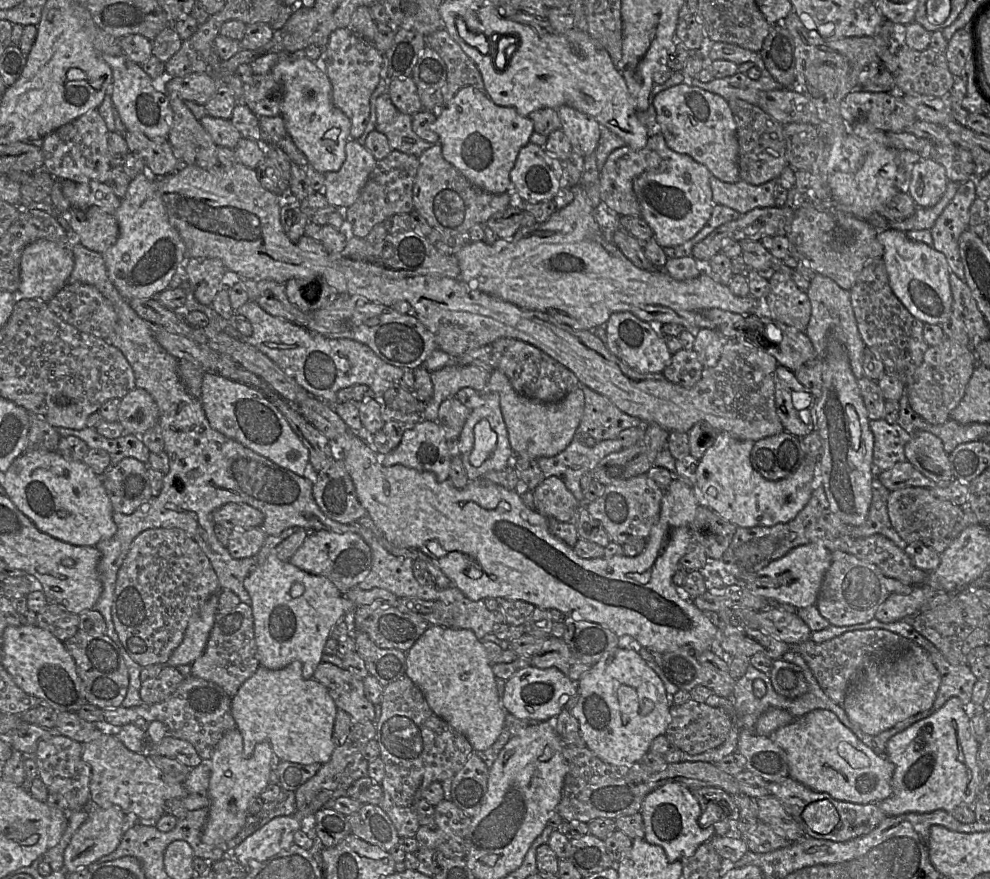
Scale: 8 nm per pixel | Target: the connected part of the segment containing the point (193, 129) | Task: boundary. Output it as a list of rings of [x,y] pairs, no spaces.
[[[169,93],[172,124],[167,136],[175,156],[182,165],[196,165],[210,169],[219,164],[217,145],[200,121],[176,93]]]

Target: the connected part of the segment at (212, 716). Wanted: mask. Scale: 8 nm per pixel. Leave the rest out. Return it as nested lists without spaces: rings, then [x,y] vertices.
[[[193,676],[185,678],[177,689],[164,701],[131,708],[102,709],[104,722],[117,729],[143,718],[147,722],[159,721],[164,724],[167,735],[188,741],[203,761],[209,761],[213,751],[223,735],[235,728],[231,715],[231,697],[218,685]]]

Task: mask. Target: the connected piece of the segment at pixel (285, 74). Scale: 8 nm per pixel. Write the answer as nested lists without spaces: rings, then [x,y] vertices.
[[[284,55],[270,73],[281,81],[284,94],[281,114],[285,127],[309,165],[321,173],[336,172],[343,165],[345,145],[350,138],[351,121],[332,103],[332,85],[321,70],[307,57]]]

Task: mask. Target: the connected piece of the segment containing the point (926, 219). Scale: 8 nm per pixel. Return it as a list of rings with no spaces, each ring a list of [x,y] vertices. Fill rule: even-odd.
[[[948,183],[947,189],[940,201],[929,208],[917,208],[912,216],[901,221],[889,221],[890,229],[903,232],[914,230],[931,230],[937,218],[941,215],[946,206],[951,202],[961,183]]]

